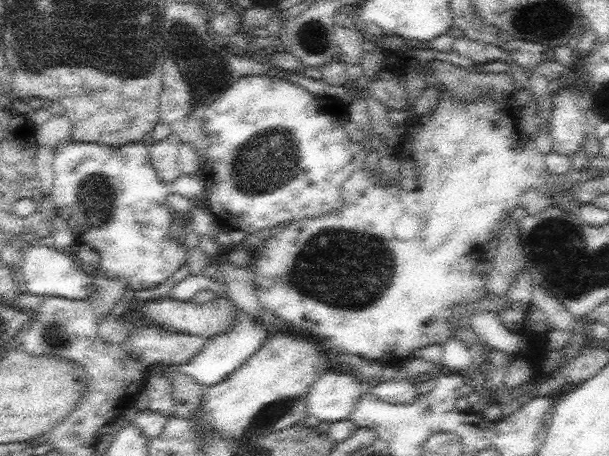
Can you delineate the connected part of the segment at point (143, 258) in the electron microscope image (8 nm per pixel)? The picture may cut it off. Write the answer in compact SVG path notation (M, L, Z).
M65 113L52 116L34 130L39 145L56 147L54 155L54 186L47 194L55 203L54 214L61 216L77 237L77 246L88 244L99 252L101 261L97 269L111 279L126 279L128 286L139 291L153 289L177 273L188 259L187 248L182 238L170 235L173 223L172 208L167 205L168 186L159 177L151 158L150 145L142 141L113 147L93 142L72 139L72 124Z

